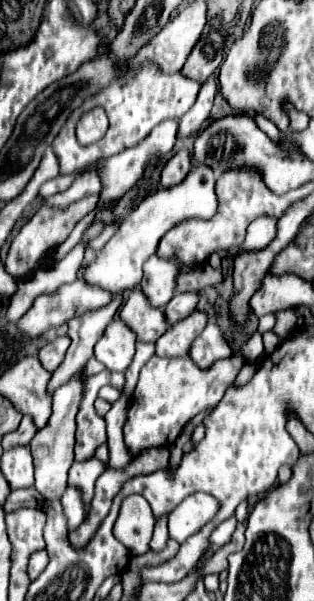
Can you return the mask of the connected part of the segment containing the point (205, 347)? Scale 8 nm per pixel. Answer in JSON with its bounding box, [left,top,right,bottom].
[190,323,232,369]

